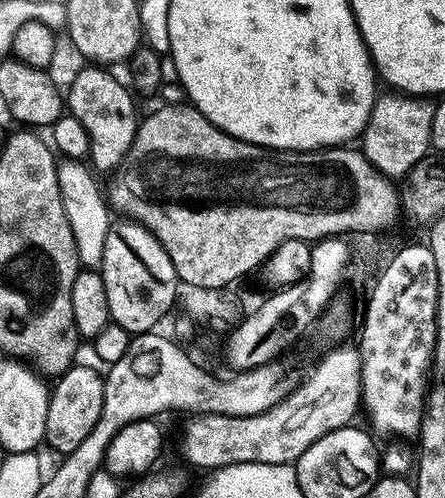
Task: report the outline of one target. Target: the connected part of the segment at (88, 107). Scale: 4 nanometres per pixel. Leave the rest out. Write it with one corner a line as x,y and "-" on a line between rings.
89,67
81,69
73,77
67,89
67,109
79,123
83,123
83,131
89,136
89,156
92,168
98,174
120,170
126,164
126,157
131,151
133,140
137,135
139,112
133,102
130,86
112,77
105,67

